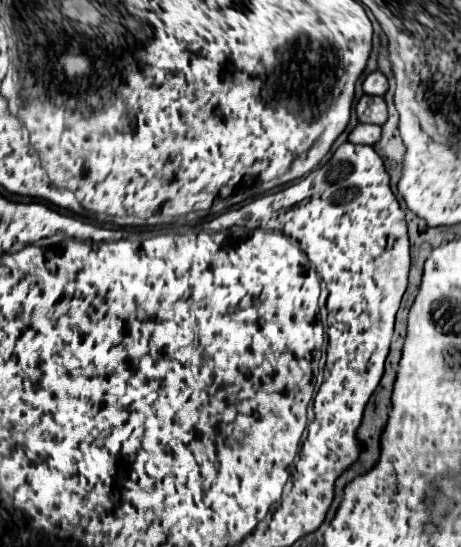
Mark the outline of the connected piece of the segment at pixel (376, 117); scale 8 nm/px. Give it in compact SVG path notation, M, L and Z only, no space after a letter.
M364 94L356 104L356 114L360 122L372 122L372 124L384 124L388 118L386 102L382 96L368 96Z

